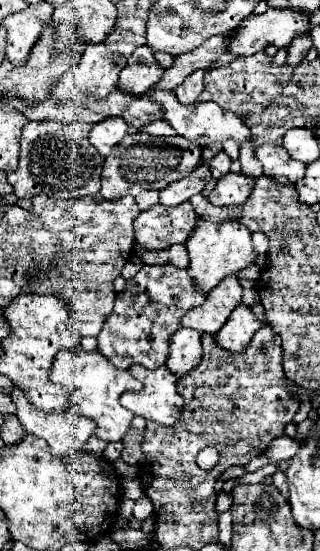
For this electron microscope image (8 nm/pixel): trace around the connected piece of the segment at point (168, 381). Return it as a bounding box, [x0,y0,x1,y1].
[120,365,184,425]

